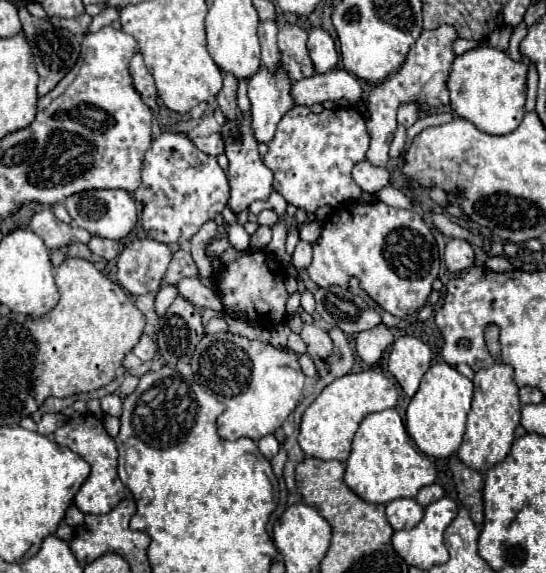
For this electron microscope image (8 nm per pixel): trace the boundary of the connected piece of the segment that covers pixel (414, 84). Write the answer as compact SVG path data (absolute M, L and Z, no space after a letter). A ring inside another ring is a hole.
M441 25L433 31L423 31L421 37L415 41L411 47L403 67L385 79L381 85L373 87L367 99L367 109L369 109L369 135L371 135L371 147L367 151L367 161L375 165L387 165L389 161L389 143L395 135L397 129L397 109L407 103L417 103L417 105L429 105L429 107L445 107L449 105L449 91L447 91L447 77L451 63L455 59L453 53L453 41L457 39L457 29L453 25ZM439 91L439 97L433 97Z

